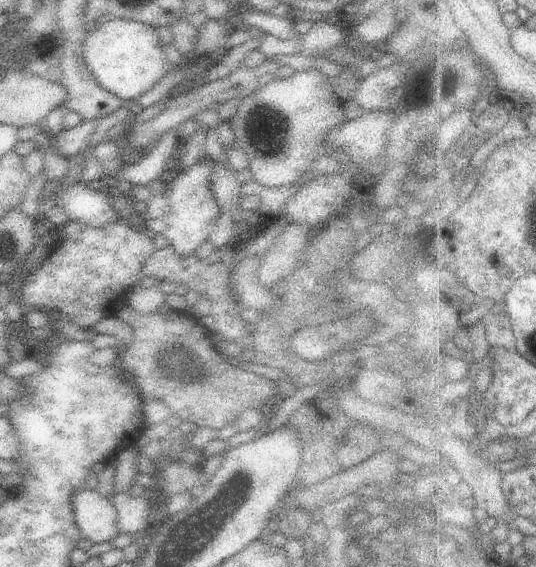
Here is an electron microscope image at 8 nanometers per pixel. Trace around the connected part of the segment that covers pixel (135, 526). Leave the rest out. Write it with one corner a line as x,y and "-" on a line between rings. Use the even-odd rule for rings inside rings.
139,491
118,493
111,501
117,510
117,525
120,534
125,532
134,536
147,532
150,513

